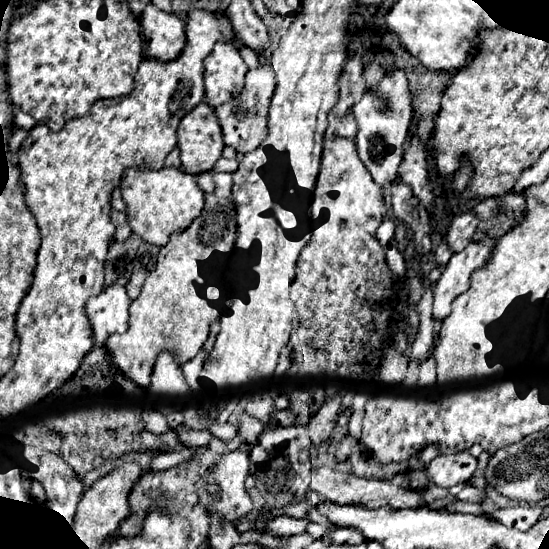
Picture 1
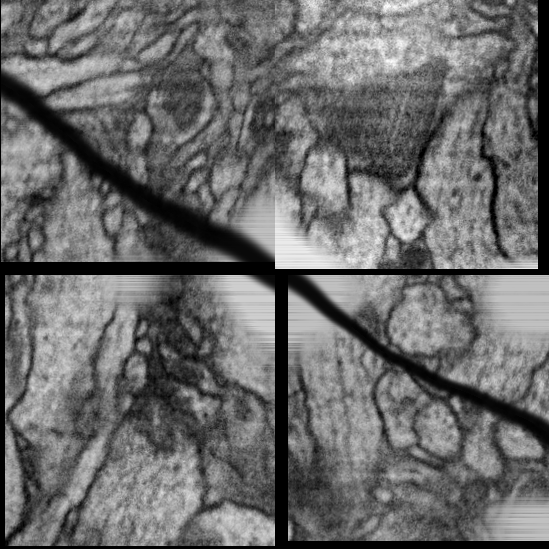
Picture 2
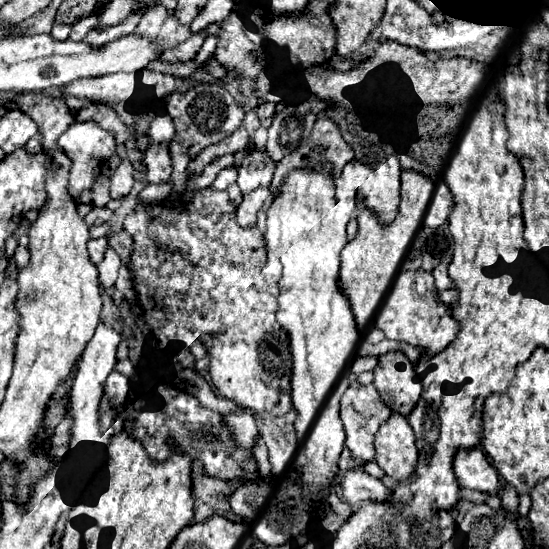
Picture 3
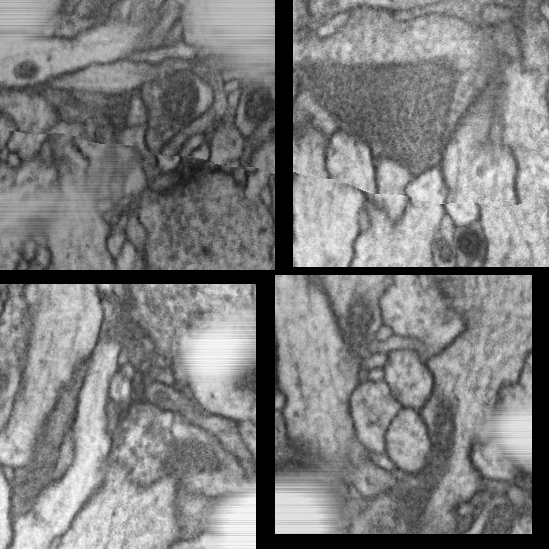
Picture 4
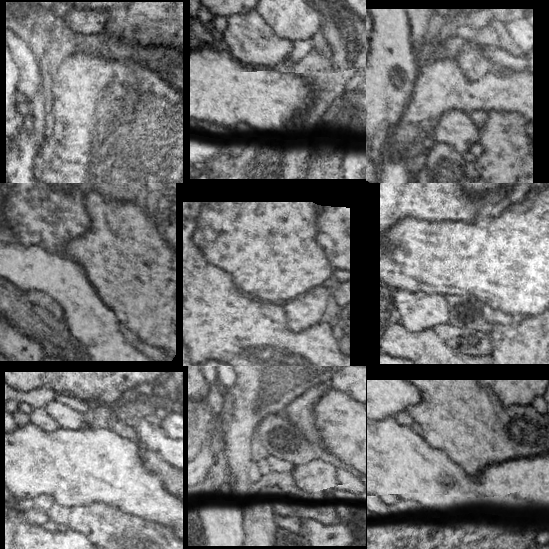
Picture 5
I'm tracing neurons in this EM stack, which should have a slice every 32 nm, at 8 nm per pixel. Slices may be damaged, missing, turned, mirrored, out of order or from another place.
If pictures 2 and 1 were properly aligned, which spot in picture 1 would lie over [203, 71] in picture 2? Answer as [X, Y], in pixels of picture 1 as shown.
[251, 482]

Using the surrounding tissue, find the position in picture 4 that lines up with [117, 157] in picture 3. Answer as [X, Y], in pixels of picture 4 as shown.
[129, 152]

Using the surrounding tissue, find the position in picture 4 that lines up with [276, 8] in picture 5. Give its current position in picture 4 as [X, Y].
[408, 426]

